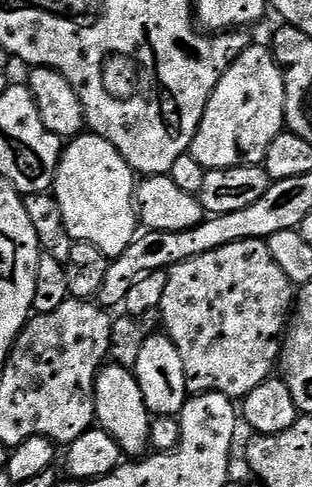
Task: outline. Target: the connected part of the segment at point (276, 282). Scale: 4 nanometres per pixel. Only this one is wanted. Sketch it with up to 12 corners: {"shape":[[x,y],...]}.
{"shape":[[265,240],[172,269],[186,391],[280,364],[296,285]]}

